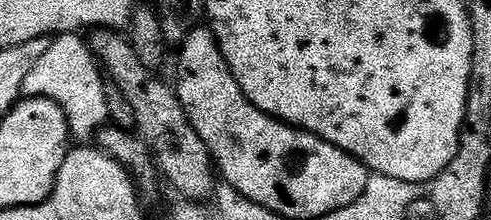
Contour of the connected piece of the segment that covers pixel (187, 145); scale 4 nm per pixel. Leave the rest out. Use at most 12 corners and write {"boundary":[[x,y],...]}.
{"boundary":[[129,36],[88,44],[136,111],[161,176],[187,201],[216,192],[216,166],[177,92]]}

